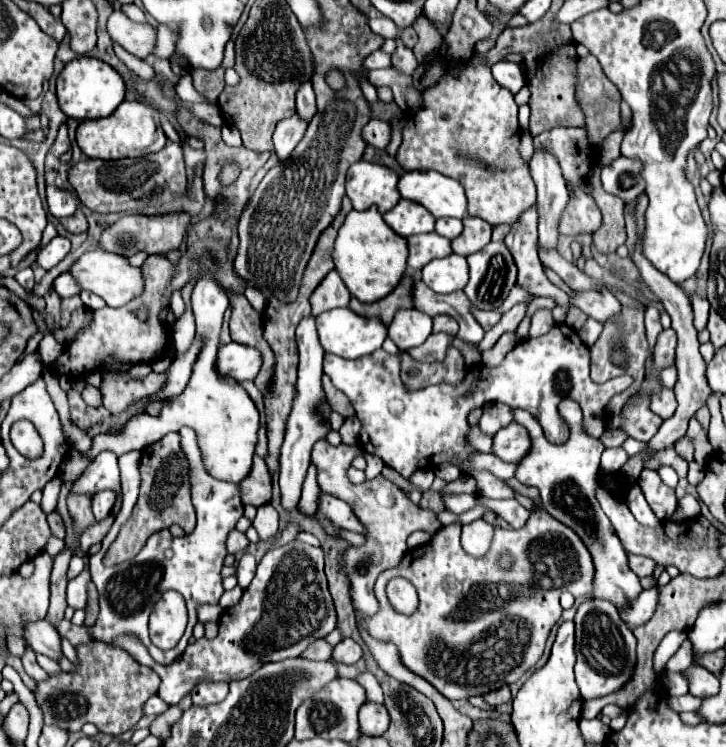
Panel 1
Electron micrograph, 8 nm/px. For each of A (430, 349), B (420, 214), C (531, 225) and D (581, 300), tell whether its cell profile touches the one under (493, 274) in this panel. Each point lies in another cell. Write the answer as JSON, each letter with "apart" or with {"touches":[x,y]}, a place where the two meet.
{"A":"apart","B":"apart","C":{"touches":[513,260]},"D":"apart"}

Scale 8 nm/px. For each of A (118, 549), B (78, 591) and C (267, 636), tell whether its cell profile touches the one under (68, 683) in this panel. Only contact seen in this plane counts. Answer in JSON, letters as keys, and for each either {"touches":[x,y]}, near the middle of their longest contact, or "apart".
{"A":"apart","B":"apart","C":{"touches":[140,664]}}

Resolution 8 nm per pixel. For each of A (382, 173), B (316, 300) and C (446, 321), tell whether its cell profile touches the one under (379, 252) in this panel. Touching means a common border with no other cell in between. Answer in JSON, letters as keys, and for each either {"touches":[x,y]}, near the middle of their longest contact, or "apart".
{"A":{"touches":[368,208]},"B":{"touches":[343,281]},"C":"apart"}

